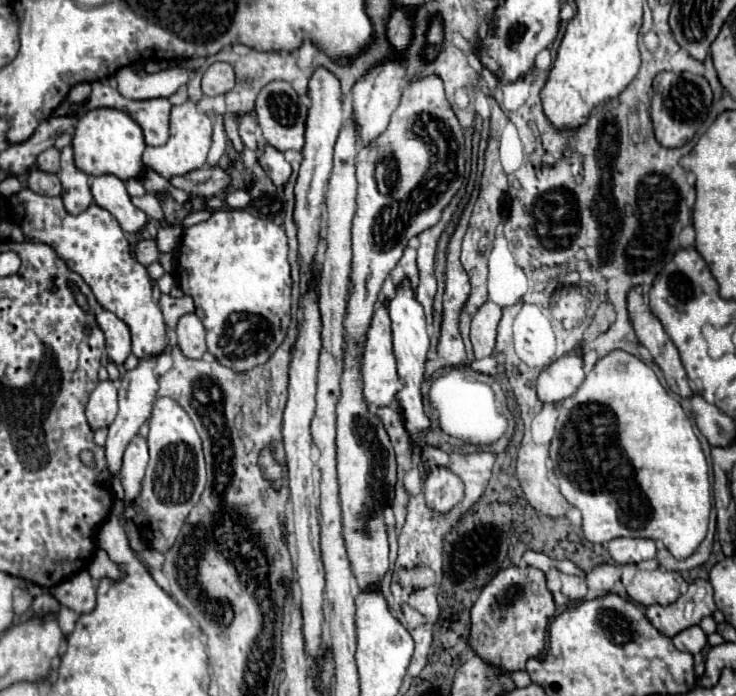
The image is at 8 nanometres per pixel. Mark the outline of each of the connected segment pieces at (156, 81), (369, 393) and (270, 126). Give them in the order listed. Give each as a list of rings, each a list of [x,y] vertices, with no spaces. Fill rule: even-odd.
[[[129,67],[117,71],[117,85],[119,93],[127,99],[155,99],[155,97],[169,97],[181,85],[187,83],[189,71],[185,67],[169,67],[165,71],[137,77],[137,73]]]
[[[385,305],[375,311],[373,325],[367,331],[367,339],[363,347],[363,361],[361,361],[361,377],[363,377],[363,397],[369,405],[387,407],[395,401],[395,395],[401,389],[401,381],[397,377],[397,367],[395,367],[395,355],[391,347],[391,321],[389,321]]]
[[[271,81],[267,83],[255,101],[255,115],[257,123],[263,131],[263,137],[267,143],[271,143],[279,151],[301,151],[303,149],[303,133],[305,133],[305,119],[307,119],[307,109],[309,109],[309,97],[301,97],[293,91],[293,87],[285,81]]]

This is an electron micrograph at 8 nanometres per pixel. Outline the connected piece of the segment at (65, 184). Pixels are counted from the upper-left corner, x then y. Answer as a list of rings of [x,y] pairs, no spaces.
[[[65,147],[61,151],[61,169],[59,169],[59,179],[61,179],[61,199],[63,205],[69,213],[77,215],[85,211],[93,203],[91,187],[89,187],[89,177],[79,171],[73,163],[73,149]]]

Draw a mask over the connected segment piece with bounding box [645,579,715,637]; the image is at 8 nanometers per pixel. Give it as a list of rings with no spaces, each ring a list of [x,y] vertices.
[[[695,579],[689,589],[671,605],[651,605],[645,609],[649,621],[667,637],[675,637],[679,631],[697,625],[703,617],[715,613],[713,589],[709,581]]]

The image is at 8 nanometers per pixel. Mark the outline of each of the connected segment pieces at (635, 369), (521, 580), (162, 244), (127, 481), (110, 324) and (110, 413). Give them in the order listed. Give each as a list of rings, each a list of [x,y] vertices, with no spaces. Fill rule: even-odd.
[[[611,351],[609,355],[605,355],[603,359],[597,361],[595,369],[591,375],[585,377],[585,381],[581,383],[581,387],[577,389],[575,395],[571,395],[569,399],[559,403],[559,419],[557,419],[557,431],[555,437],[551,441],[549,447],[549,455],[553,461],[553,467],[557,471],[559,465],[559,489],[563,493],[563,497],[581,511],[583,517],[583,535],[587,541],[593,543],[607,543],[611,539],[617,537],[639,537],[639,539],[653,539],[653,541],[663,541],[663,545],[669,549],[669,553],[675,559],[687,559],[691,557],[697,547],[701,545],[701,541],[707,535],[707,523],[709,523],[709,511],[711,511],[711,485],[709,485],[709,465],[707,459],[703,455],[701,443],[697,439],[697,435],[693,433],[691,421],[685,415],[683,407],[663,389],[663,385],[659,383],[655,371],[651,367],[647,367],[639,357],[625,353],[625,351]]]
[[[535,567],[501,569],[481,591],[471,609],[471,647],[485,661],[505,671],[523,671],[525,661],[537,657],[545,645],[545,633],[555,615],[553,597],[545,585],[545,573]]]
[[[173,225],[161,227],[157,233],[157,239],[155,239],[159,251],[161,253],[173,253],[181,243],[181,235],[183,235],[183,231],[179,227],[173,227]]]
[[[137,435],[129,443],[129,447],[127,447],[127,451],[123,455],[123,467],[119,471],[123,489],[125,489],[125,497],[123,497],[125,505],[131,505],[135,501],[135,497],[139,497],[141,481],[143,481],[143,475],[145,475],[147,461],[149,461],[147,443],[145,443],[143,437]]]
[[[101,309],[95,319],[97,319],[101,331],[105,333],[109,359],[113,359],[117,365],[121,365],[127,359],[127,355],[131,353],[129,327],[115,313],[105,311],[105,309]]]
[[[110,380],[101,381],[87,403],[87,419],[91,429],[109,427],[117,415],[117,405],[118,384]]]

